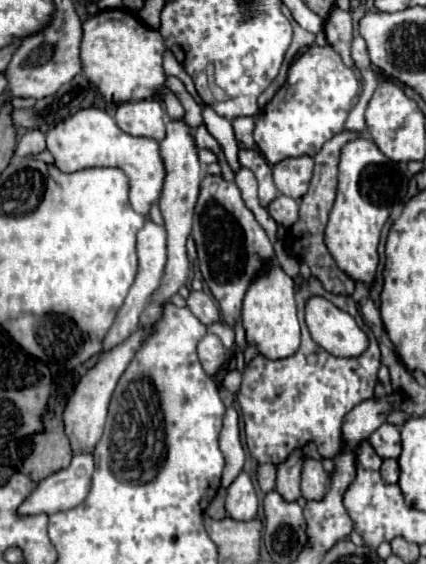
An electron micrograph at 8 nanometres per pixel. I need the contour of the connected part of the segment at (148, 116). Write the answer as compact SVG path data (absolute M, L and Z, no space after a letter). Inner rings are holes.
M143 99L121 103L115 111L115 121L129 135L161 141L165 137L165 111L159 99Z

